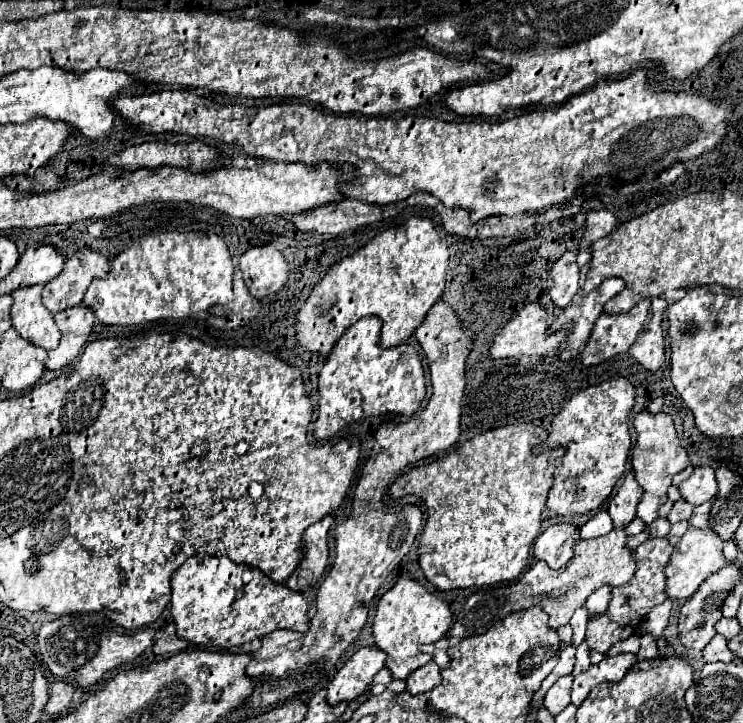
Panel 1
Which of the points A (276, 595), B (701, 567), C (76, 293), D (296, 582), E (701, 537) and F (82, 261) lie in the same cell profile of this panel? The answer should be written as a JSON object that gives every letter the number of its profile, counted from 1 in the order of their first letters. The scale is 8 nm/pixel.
{"A":1,"B":2,"C":3,"D":4,"E":2,"F":3}

